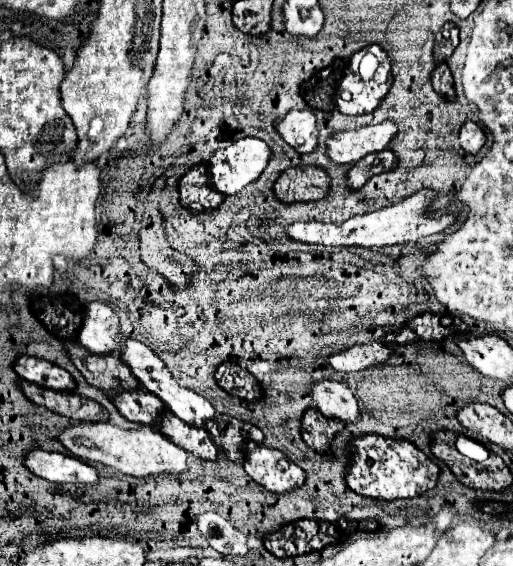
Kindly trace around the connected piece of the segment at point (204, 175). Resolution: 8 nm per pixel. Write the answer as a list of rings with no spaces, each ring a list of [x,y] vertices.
[[[204,162],[192,166],[180,178],[178,190],[180,190],[180,204],[184,208],[188,208],[190,202],[200,202],[204,210],[210,210],[210,208],[220,206],[224,200],[224,196],[220,192],[214,192],[214,188],[208,184],[208,172],[206,172]]]

